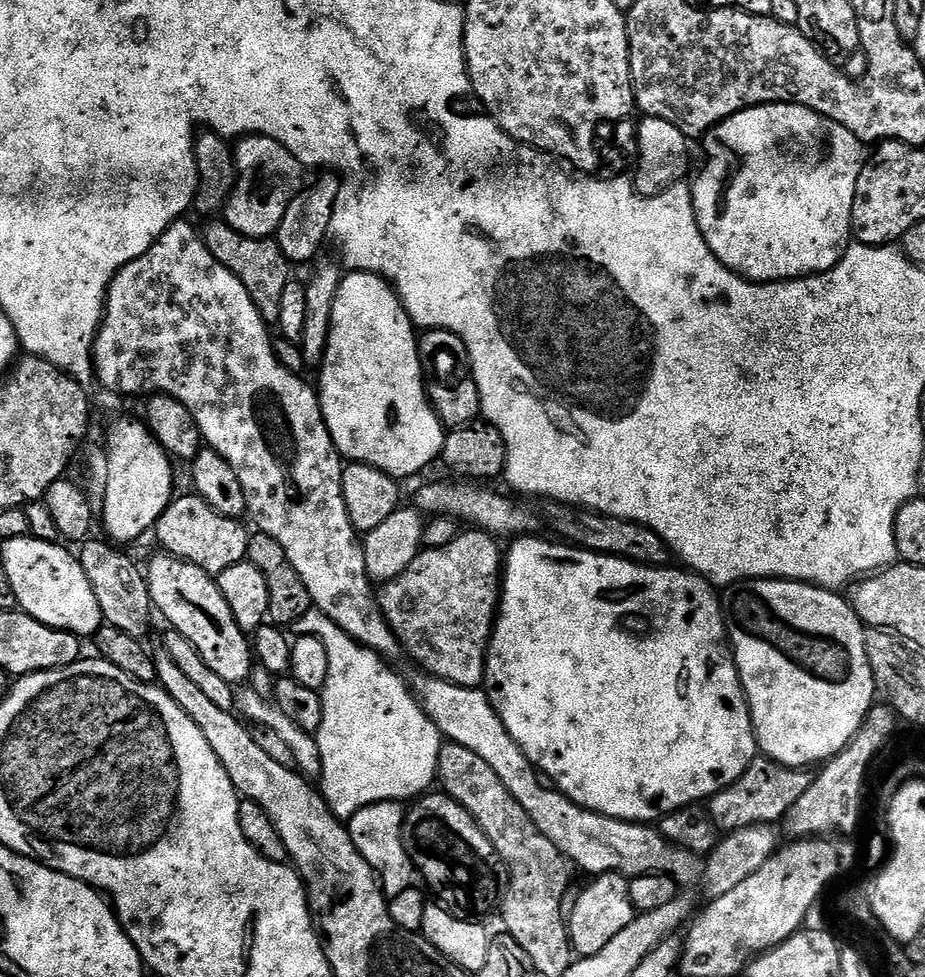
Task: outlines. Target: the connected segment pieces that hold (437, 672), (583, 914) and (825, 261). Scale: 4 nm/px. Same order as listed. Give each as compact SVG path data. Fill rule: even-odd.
M464 530L441 548L424 548L398 578L387 581L378 592L378 607L403 655L420 667L421 673L458 686L480 688L484 683L484 658L502 587L502 548L487 532Z
M604 872L601 876L589 879L589 884L576 896L576 901L566 912L568 939L572 941L572 950L577 957L593 956L614 938L614 934L622 934L626 926L635 920L638 913L630 902L628 880L617 872Z
M759 104L756 108L743 108L734 113L728 120L717 124L710 133L711 139L716 139L716 148L712 152L712 161L708 164L708 172L704 172L696 181L691 181L692 205L696 211L696 225L704 235L704 241L710 250L718 257L722 264L737 276L744 277L749 282L770 284L781 280L795 280L801 276L815 276L830 271L844 256L844 250L850 243L852 236L852 207L854 206L854 190L858 182L862 155L862 142L846 126L833 120L827 120L814 110L804 108L800 104ZM732 156L732 168L724 164Z

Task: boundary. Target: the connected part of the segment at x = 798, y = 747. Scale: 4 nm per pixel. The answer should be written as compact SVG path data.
M753 578L742 580L723 589L720 596L720 610L724 614L724 627L730 641L732 655L736 657L736 668L740 672L740 684L744 687L744 697L748 700L748 712L752 716L752 729L756 731L756 743L759 751L770 760L777 760L788 768L803 768L819 765L837 756L854 738L854 734L860 729L869 709L874 706L872 699L877 699L878 693L874 674L870 670L870 662L866 658L866 646L864 645L865 625L856 617L856 611L851 603L844 600L835 591L821 588L814 584L799 580L781 580L779 578Z

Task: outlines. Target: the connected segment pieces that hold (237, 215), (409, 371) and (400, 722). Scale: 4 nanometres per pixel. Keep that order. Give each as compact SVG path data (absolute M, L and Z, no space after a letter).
M249 134L234 144L236 183L224 206L223 219L234 230L247 236L271 237L282 222L282 214L292 201L292 175L298 171L296 159L274 138Z
M349 271L341 279L340 289L334 298L334 306L332 307L332 325L330 326L330 334L328 335L328 347L324 349L324 359L320 370L320 384L318 383L320 409L324 415L326 426L332 435L332 441L336 443L336 451L340 453L341 457L347 458L349 461L357 464L369 464L378 470L382 470L387 476L397 478L416 476L427 464L437 463L440 460L440 451L444 445L446 429L434 414L434 410L428 402L426 373L420 366L418 332L412 323L412 319L408 316L408 311L402 306L400 296L384 277L377 276L374 272Z
M309 610L301 620L296 621L294 628L299 635L317 636L322 646L326 646L328 673L320 698L322 722L314 735L320 755L318 791L328 803L328 809L335 816L350 818L368 804L386 800L408 802L427 793L437 779L436 767L442 737L438 726L434 726L434 722L420 707L419 700L412 695L406 680L404 684L398 673L391 672L384 665L387 664L385 657L364 648L320 612Z

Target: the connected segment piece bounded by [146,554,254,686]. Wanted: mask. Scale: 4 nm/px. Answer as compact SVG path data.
M159 555L149 562L148 568L146 564L153 609L164 615L171 631L182 634L182 638L202 654L202 662L206 662L214 674L226 678L233 686L243 685L254 663L252 646L238 622L234 622L234 614L230 614L230 606L226 606L226 598L222 598L222 590L218 590L215 579L206 570L177 556Z

